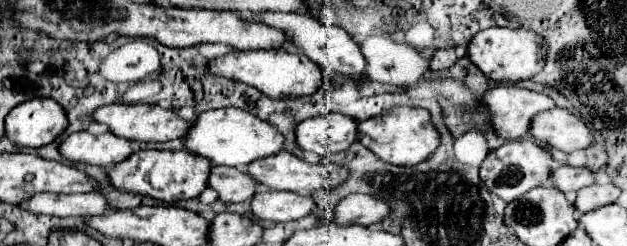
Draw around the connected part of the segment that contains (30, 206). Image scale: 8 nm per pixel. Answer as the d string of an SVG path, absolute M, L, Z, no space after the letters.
M36 192L28 200L18 204L22 210L32 214L48 214L48 216L100 216L102 212L110 212L110 206L104 202L104 196L96 192L86 194L52 194L52 192Z

